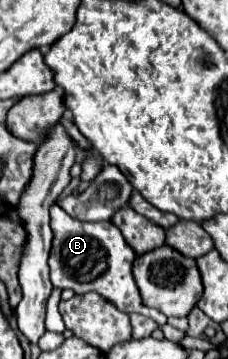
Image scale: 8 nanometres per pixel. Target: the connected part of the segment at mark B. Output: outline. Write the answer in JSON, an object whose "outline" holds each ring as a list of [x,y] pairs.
{"outline":[[[57,203],[51,207],[51,229],[53,229],[53,247],[49,257],[51,267],[51,283],[53,287],[73,289],[75,293],[97,291],[105,299],[113,301],[123,313],[141,313],[151,317],[159,327],[167,323],[167,317],[155,309],[143,305],[139,297],[139,289],[131,275],[131,265],[135,259],[135,251],[127,245],[121,231],[111,221],[79,221],[65,213]]]}

